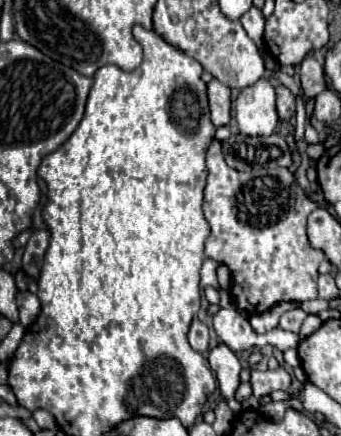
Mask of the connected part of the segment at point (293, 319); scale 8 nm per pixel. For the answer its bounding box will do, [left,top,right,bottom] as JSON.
[277,309,307,333]

